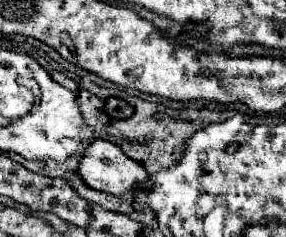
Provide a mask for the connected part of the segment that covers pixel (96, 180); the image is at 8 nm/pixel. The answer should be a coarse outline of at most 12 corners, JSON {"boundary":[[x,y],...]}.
{"boundary":[[106,139],[80,161],[82,181],[110,195],[148,181],[146,169]]}

